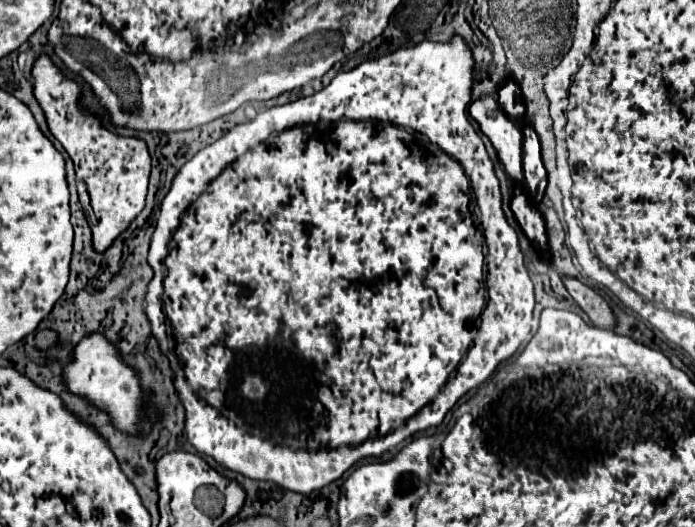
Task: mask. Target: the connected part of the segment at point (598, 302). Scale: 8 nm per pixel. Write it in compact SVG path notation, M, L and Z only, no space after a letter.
M562 275L562 283L596 327L602 327L602 329L614 327L612 309L596 291L592 291L588 285L584 285L582 281L578 281L576 277L570 277L570 275Z

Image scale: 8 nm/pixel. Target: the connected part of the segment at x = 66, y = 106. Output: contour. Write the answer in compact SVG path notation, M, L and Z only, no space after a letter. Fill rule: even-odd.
M40 55L34 61L32 79L34 79L34 97L38 99L38 103L40 103L42 111L44 111L44 117L46 117L50 133L62 143L62 147L66 149L66 153L70 155L70 159L76 165L78 191L84 191L84 189L88 191L90 205L92 205L94 215L98 219L98 223L92 225L92 247L98 253L104 253L114 243L114 239L120 233L124 233L128 229L128 225L136 219L136 215L144 209L146 191L148 191L148 177L150 177L150 153L148 153L148 147L146 147L146 143L142 139L120 137L120 135L108 131L106 127L102 127L102 121L96 115L92 115L90 111L84 111L78 105L80 95L82 95L82 87L76 81L64 77L62 71L54 65L54 61L48 55Z

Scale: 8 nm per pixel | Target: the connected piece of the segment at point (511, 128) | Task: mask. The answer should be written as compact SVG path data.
M482 95L470 105L470 115L478 121L482 133L492 141L498 151L500 163L504 165L510 179L516 183L524 181L522 169L522 131L506 113L502 113L496 97Z

